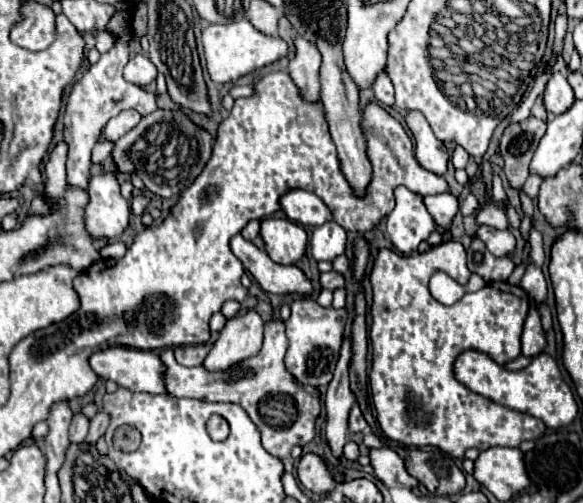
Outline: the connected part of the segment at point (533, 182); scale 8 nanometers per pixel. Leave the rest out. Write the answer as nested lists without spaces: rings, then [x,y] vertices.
[[[531,174],[529,178],[527,178],[527,182],[523,184],[523,192],[529,196],[529,198],[537,198],[537,192],[539,192],[539,184],[541,184],[541,176],[537,176],[537,174]]]

